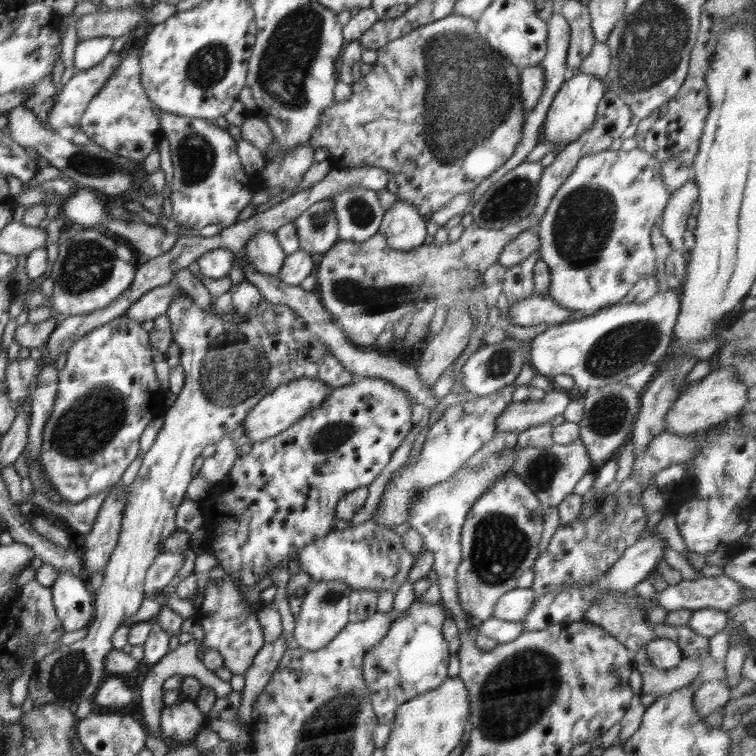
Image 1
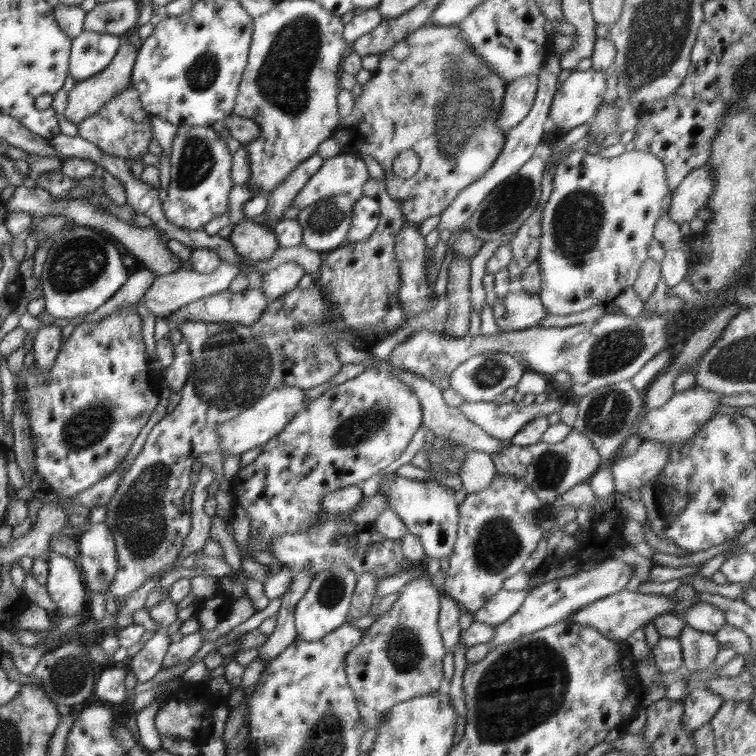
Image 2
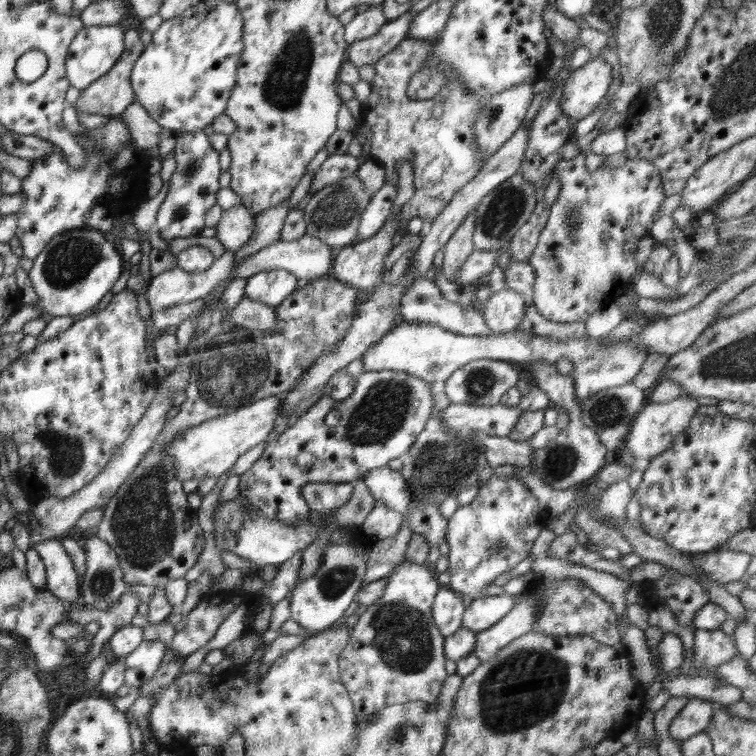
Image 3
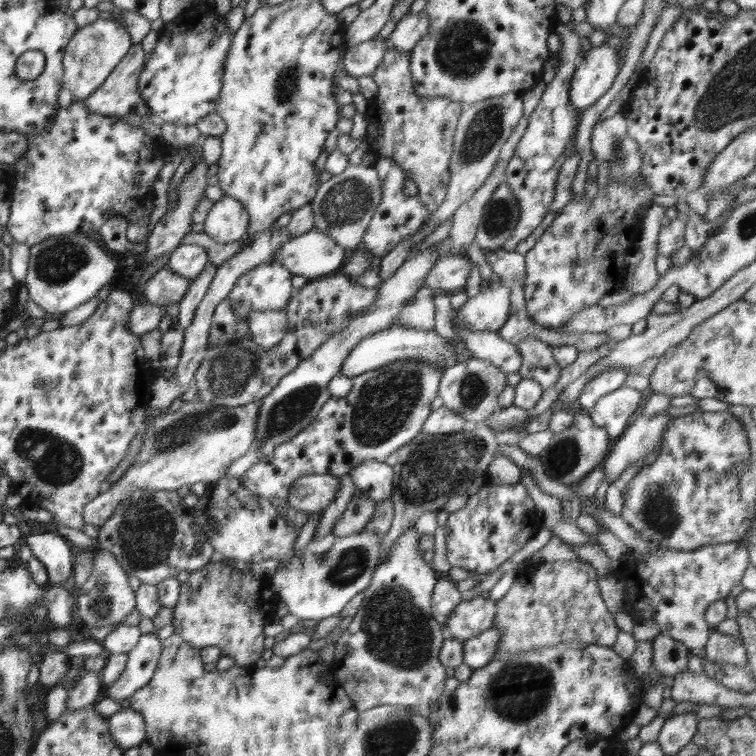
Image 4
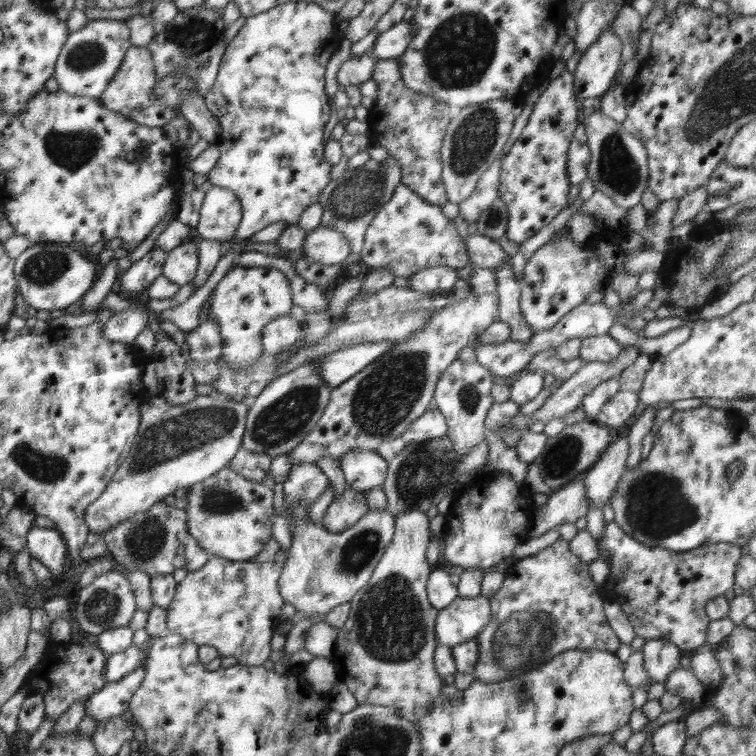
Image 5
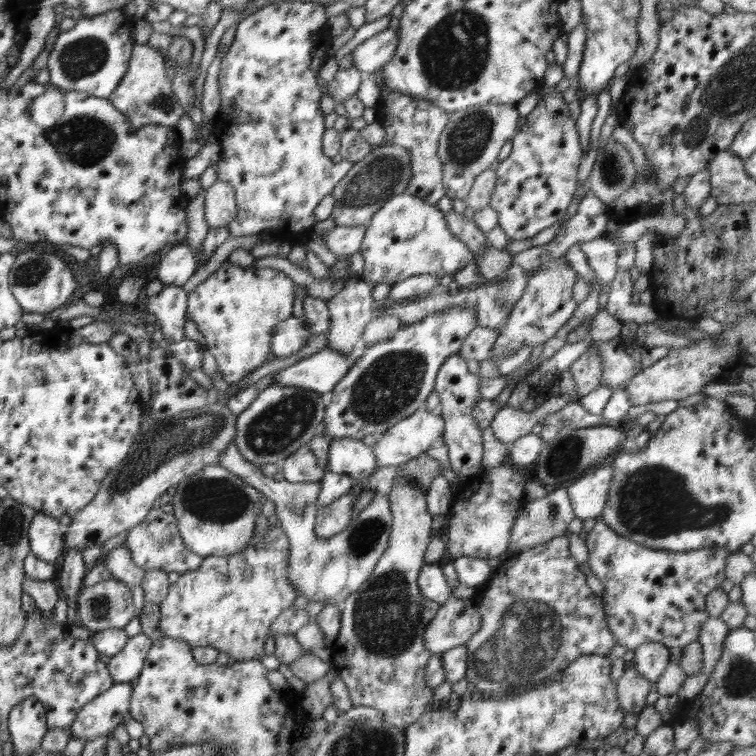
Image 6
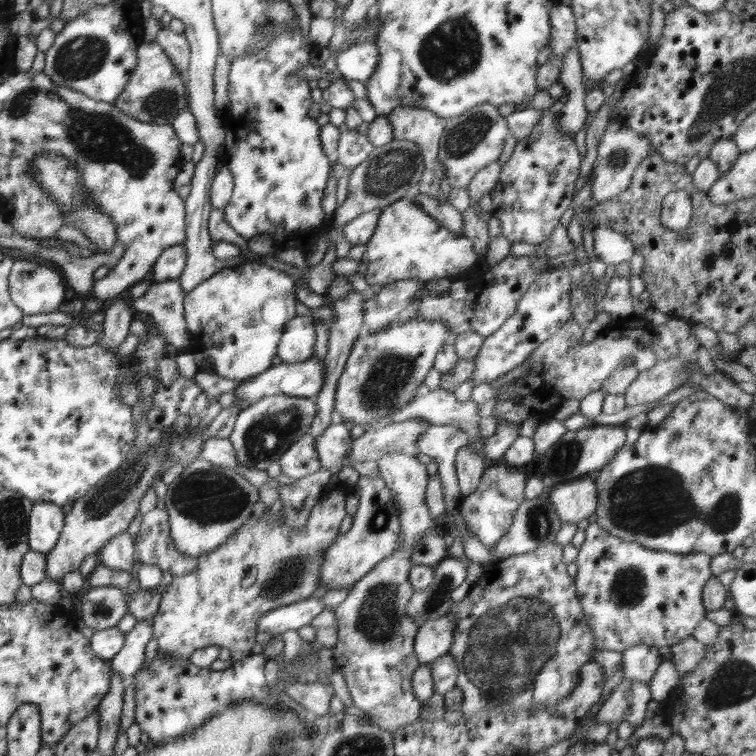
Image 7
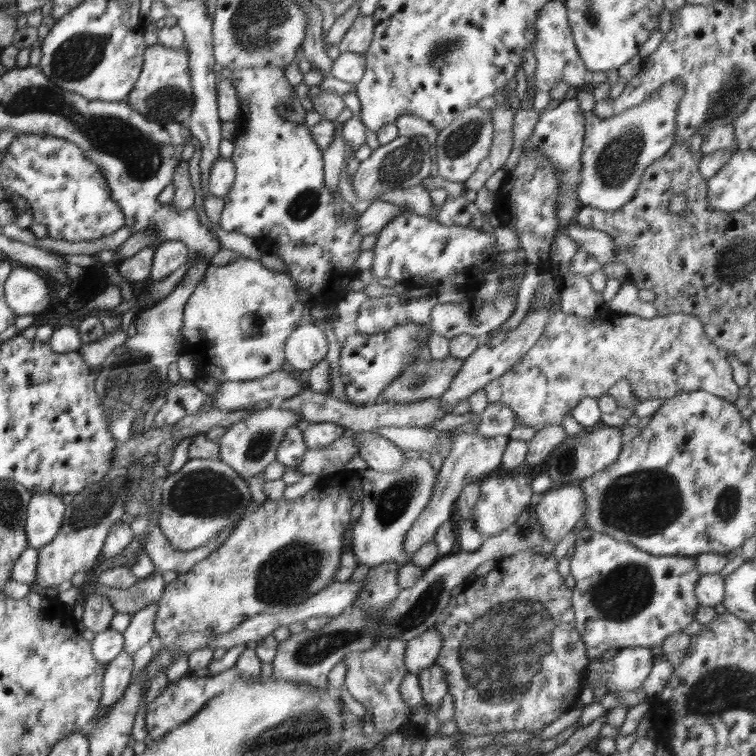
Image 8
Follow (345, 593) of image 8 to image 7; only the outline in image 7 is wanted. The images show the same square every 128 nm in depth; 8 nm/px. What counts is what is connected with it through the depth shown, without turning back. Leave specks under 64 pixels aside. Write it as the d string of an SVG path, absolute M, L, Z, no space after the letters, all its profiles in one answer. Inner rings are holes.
M308 597L306 600L281 606L258 619L257 632L268 632L274 636L286 631L295 631L309 625L312 619L326 608L328 607L322 603L320 597Z

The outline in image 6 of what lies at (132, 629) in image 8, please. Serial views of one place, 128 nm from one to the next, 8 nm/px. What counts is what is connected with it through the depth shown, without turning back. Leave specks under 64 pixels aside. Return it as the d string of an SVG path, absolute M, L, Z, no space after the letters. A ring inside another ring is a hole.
M144 633L129 637L124 649L107 658L107 667L113 681L115 683L128 682L136 678L142 670L144 659L152 646L153 641Z

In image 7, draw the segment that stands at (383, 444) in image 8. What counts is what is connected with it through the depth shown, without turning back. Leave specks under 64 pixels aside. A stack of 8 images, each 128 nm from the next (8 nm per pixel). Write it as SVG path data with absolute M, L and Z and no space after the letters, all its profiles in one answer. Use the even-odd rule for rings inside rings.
M391 452L381 456L377 465L394 496L403 543L392 556L379 562L353 584L345 601L336 606L338 642L332 649L332 656L335 670L345 678L352 704L369 715L371 724L393 733L418 719L422 707L411 685L412 675L421 665L414 654L415 636L420 626L405 610L415 591L409 583L410 568L414 565L411 552L414 543L420 542L425 532L432 528L432 519L426 504L429 476L424 463L415 456Z

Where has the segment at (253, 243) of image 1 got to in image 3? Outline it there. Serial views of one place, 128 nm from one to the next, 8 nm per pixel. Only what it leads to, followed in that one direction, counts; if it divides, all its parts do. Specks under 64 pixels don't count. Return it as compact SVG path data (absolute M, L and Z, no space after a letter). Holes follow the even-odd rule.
M245 205L223 209L215 228L218 242L225 250L235 251L250 240L255 229L255 217Z

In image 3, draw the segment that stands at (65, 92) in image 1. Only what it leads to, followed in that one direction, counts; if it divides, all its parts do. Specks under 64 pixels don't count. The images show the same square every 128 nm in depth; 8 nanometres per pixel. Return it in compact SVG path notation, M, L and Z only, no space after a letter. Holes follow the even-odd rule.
M125 26L123 32L125 47L122 56L120 56L116 64L104 76L95 80L88 88L82 89L76 101L76 110L79 112L112 117L122 114L128 106L136 102L135 94L131 87L131 72L134 63L142 54L145 46L140 40L140 32L134 26Z

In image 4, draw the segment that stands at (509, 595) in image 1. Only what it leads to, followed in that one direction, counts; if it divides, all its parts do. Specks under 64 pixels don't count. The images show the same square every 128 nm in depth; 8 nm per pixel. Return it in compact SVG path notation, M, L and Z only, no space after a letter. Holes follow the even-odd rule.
M487 595L473 597L471 600L460 601L441 629L445 640L457 638L460 643L464 643L492 627L495 616L496 600Z

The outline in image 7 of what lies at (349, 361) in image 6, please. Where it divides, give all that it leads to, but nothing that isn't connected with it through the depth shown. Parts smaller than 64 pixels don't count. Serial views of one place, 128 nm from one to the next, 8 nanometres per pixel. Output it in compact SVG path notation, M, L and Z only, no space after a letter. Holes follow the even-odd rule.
M313 355L310 359L300 363L281 363L260 375L254 375L250 379L240 383L240 387L234 391L234 397L242 401L250 402L250 405L258 402L266 396L287 395L296 397L316 398L322 392L326 380L326 364Z

